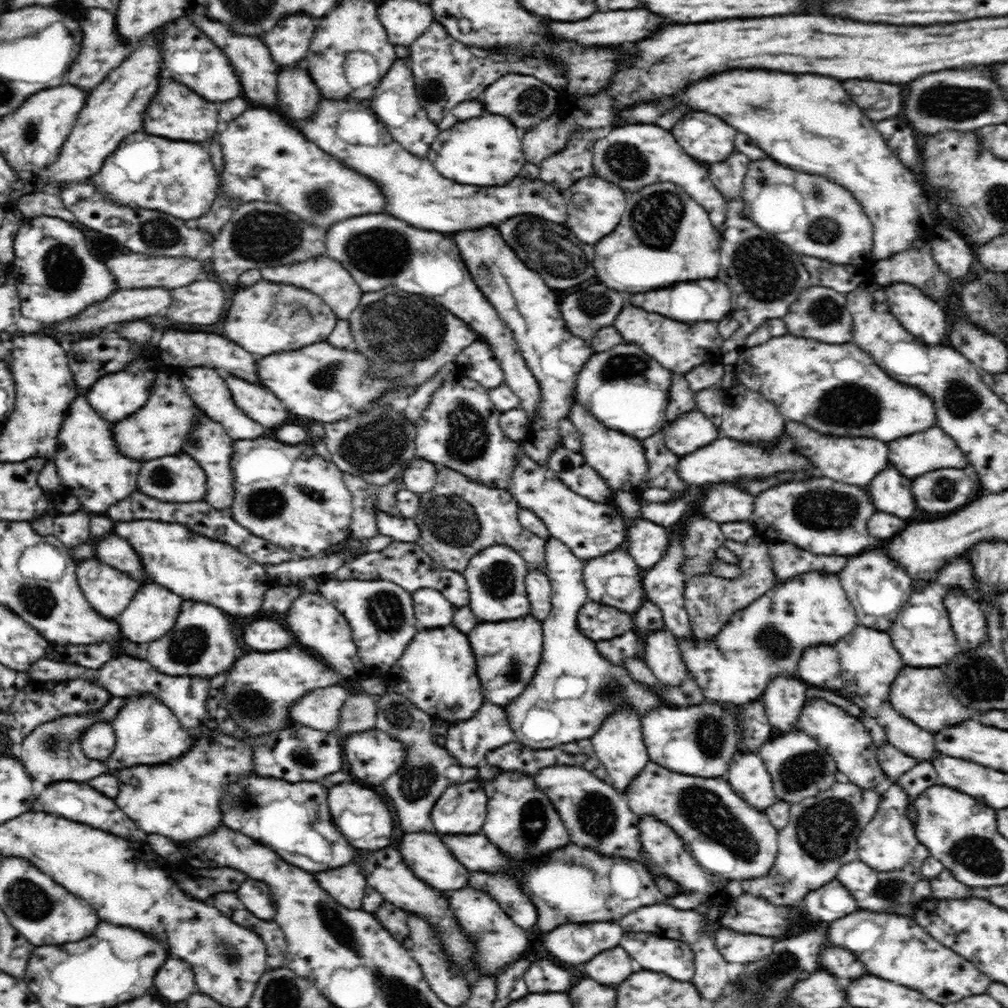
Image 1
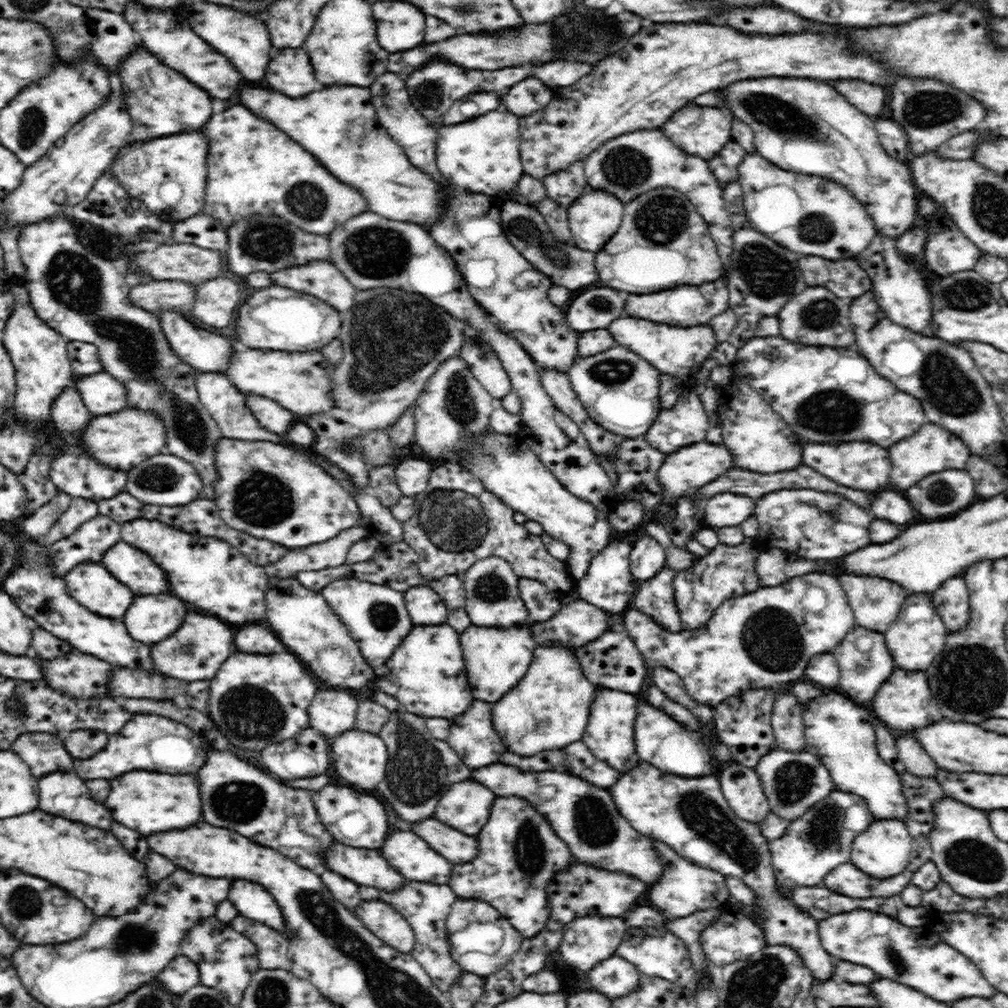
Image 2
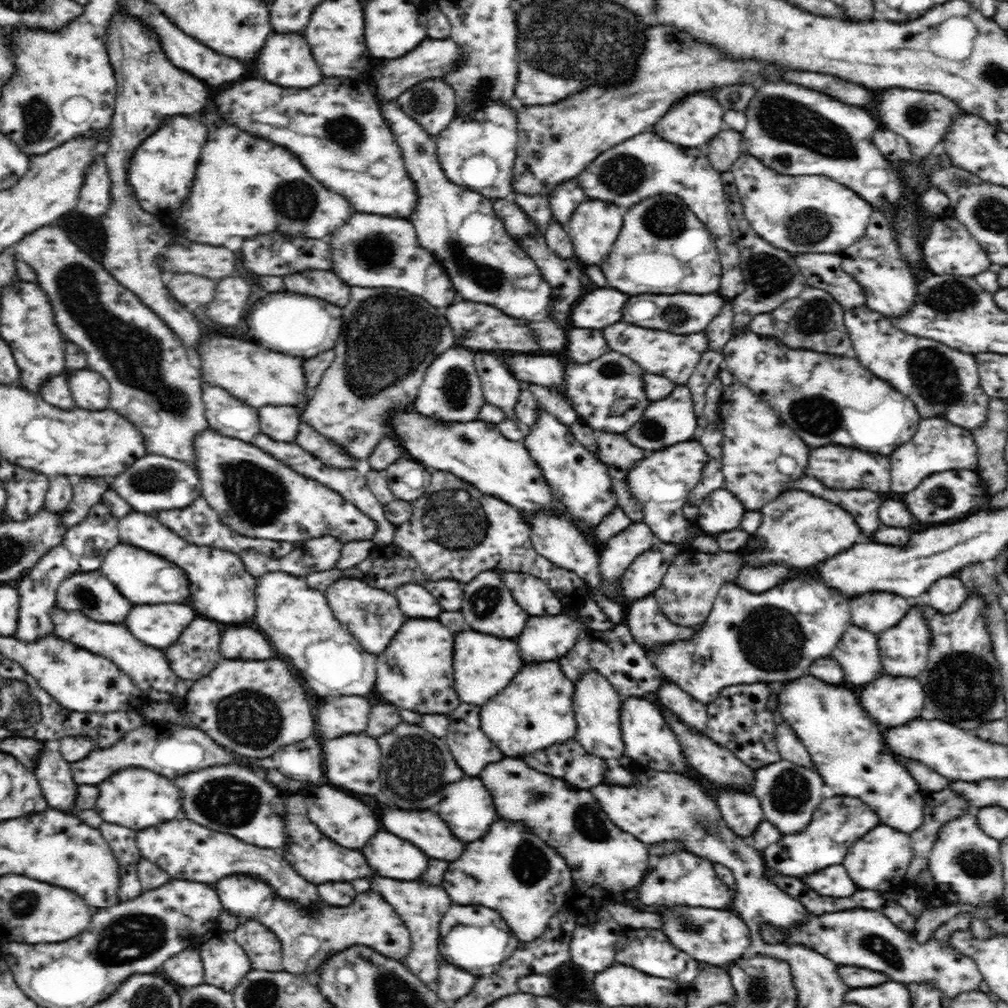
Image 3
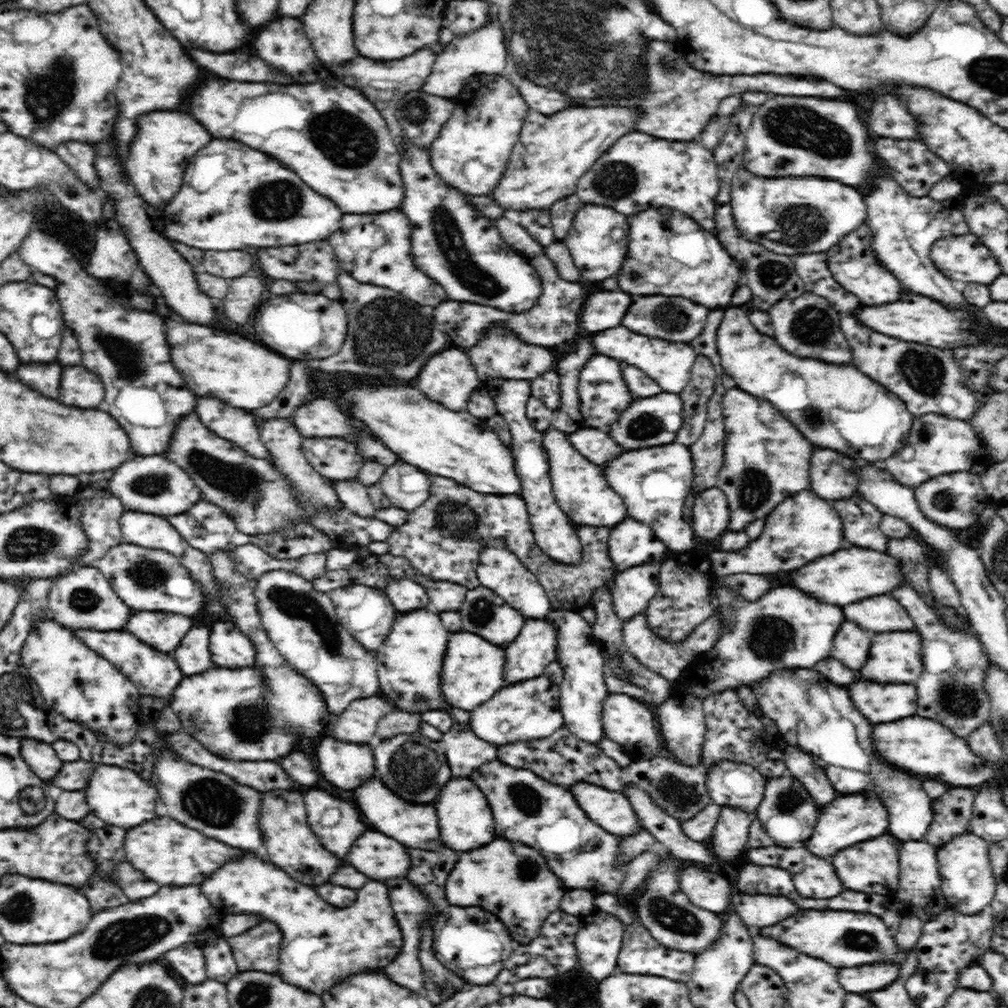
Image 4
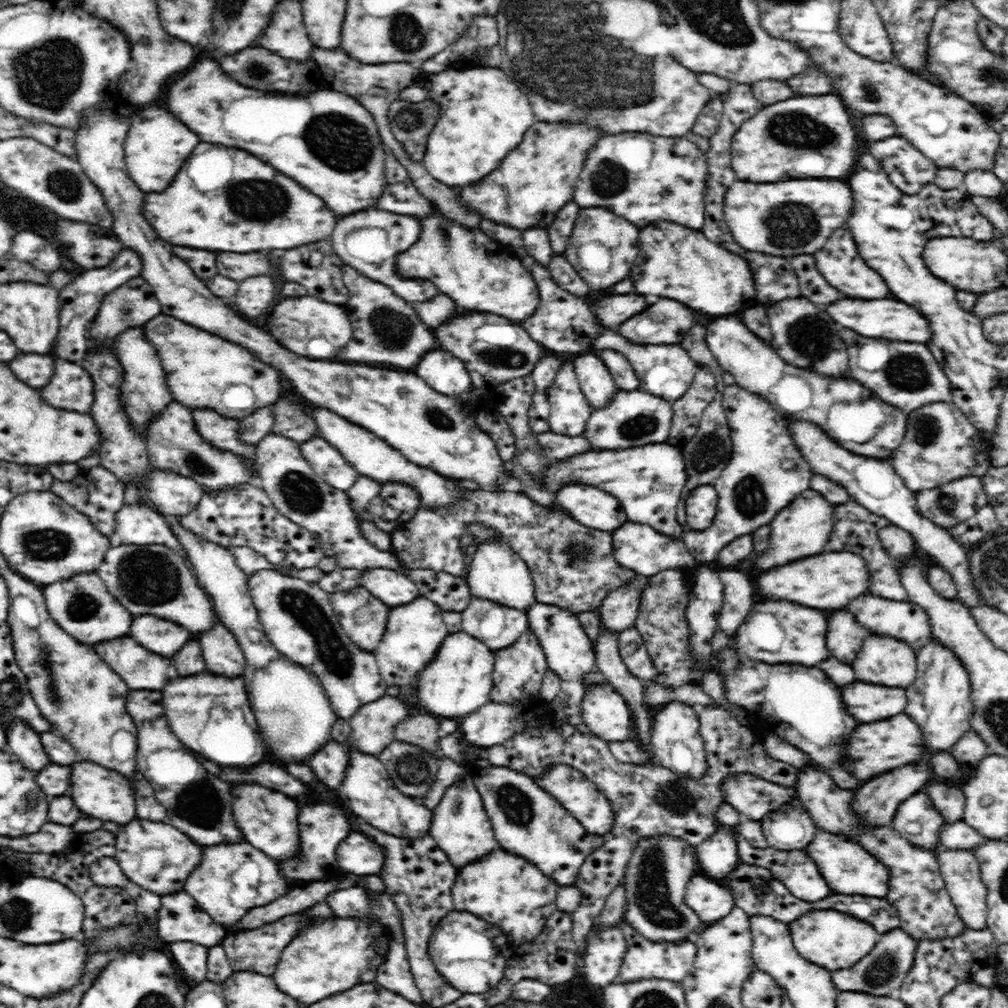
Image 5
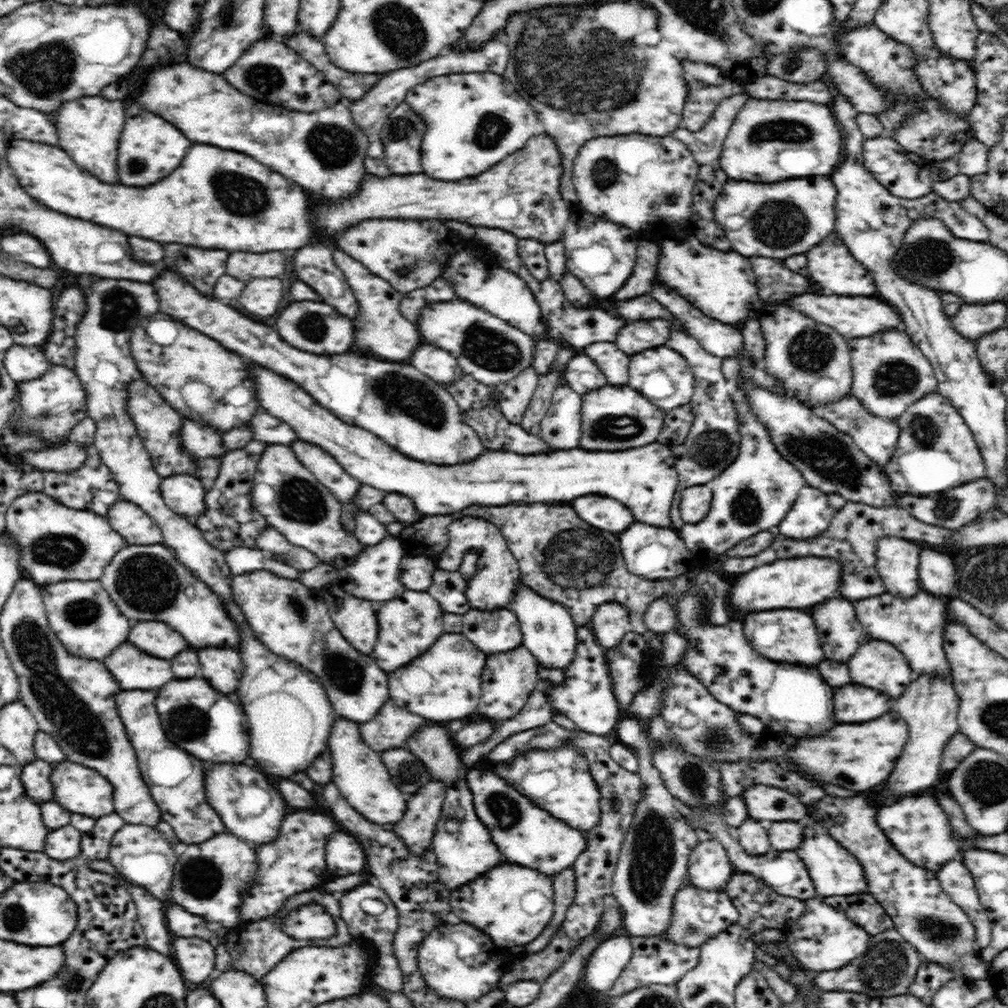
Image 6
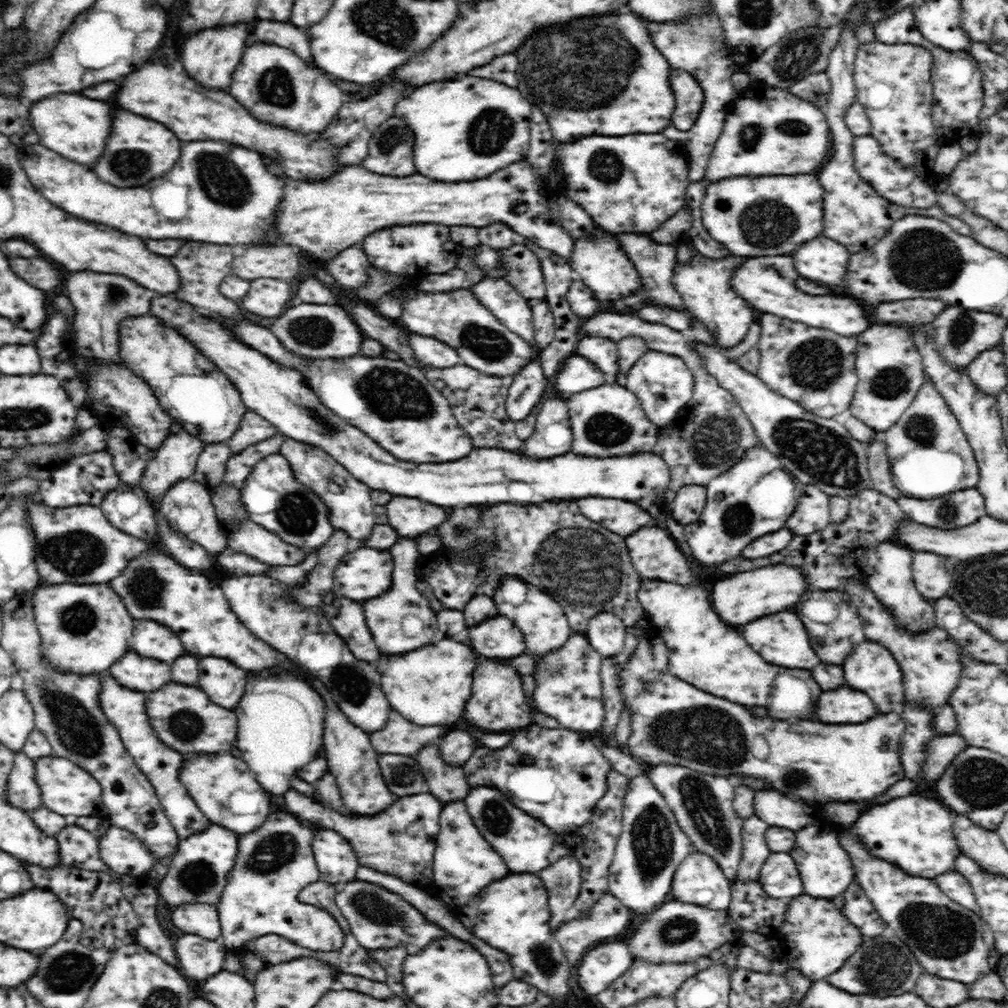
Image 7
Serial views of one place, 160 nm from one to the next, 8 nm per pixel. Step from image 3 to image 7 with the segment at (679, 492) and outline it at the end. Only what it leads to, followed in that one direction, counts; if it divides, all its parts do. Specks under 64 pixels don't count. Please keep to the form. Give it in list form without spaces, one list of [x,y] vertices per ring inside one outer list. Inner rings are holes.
[[[156,296],[152,300],[152,314],[166,326],[177,329],[232,381],[247,410],[254,411],[276,427],[286,438],[314,444],[337,460],[354,478],[367,484],[371,490],[386,491],[396,496],[412,496],[438,506],[474,504],[480,507],[498,503],[536,504],[544,500],[574,500],[574,498],[620,498],[630,500],[658,518],[664,508],[664,492],[671,474],[663,457],[635,453],[618,458],[584,458],[572,452],[550,460],[534,460],[506,452],[501,448],[476,448],[464,460],[448,464],[416,464],[398,460],[384,452],[364,431],[348,424],[330,408],[324,406],[318,395],[300,371],[283,367],[240,340],[232,340],[232,331],[216,320],[208,320],[192,305],[172,296]],[[518,484],[522,488],[518,488]],[[526,488],[526,490],[524,490]],[[536,490],[536,492],[528,492]]]

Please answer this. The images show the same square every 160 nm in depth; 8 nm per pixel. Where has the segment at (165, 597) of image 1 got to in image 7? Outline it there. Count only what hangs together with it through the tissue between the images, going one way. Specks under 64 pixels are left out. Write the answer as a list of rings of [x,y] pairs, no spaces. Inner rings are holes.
[[[136,620],[134,626],[138,628],[134,632],[134,648],[138,648],[140,656],[172,662],[184,654],[182,642],[170,628],[148,620]]]

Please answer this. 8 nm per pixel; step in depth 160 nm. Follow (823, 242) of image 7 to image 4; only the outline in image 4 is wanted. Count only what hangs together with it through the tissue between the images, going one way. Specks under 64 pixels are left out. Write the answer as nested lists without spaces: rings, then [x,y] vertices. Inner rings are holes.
[[[862,224],[850,236],[846,236],[843,240],[840,240],[840,244],[836,244],[836,248],[832,248],[832,250],[826,252],[826,256],[828,256],[828,268],[834,274],[834,278],[844,288],[848,288],[848,292],[856,294],[862,304],[874,306],[874,304],[890,304],[890,302],[900,300],[903,290],[900,281],[896,279],[893,273],[890,274],[890,271],[886,270],[886,268],[882,270],[876,264],[874,256],[870,252],[864,254],[864,250],[874,250],[874,246],[871,245],[871,237],[869,237],[869,227],[866,224]]]

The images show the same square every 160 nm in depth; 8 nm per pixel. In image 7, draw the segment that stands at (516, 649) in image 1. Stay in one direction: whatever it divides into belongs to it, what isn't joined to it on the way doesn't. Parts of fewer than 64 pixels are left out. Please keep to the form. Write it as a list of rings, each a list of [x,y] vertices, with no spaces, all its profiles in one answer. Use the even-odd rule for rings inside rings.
[[[440,640],[404,656],[381,655],[377,664],[380,688],[392,710],[397,710],[403,718],[422,727],[424,724],[446,727],[446,724],[452,724],[460,718],[470,698],[476,656],[460,642]]]

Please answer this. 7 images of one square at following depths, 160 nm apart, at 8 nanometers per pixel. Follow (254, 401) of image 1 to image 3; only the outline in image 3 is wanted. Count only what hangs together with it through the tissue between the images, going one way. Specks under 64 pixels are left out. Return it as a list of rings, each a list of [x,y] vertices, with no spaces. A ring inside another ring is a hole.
[[[268,405],[258,409],[261,431],[277,440],[294,442],[299,433],[300,411],[290,405]]]

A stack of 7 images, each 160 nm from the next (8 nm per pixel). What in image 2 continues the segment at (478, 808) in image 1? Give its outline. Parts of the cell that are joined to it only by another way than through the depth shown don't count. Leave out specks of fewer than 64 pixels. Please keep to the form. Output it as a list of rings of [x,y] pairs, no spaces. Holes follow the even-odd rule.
[[[464,780],[448,788],[440,798],[434,818],[464,832],[466,836],[476,836],[488,820],[492,810],[494,794],[478,784],[476,780]]]

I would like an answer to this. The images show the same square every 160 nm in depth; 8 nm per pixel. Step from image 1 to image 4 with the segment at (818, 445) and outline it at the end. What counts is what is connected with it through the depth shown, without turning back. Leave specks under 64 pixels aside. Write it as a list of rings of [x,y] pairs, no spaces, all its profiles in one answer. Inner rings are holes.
[[[834,450],[814,452],[810,461],[810,490],[820,494],[824,500],[844,500],[854,496],[856,492],[856,476],[854,468],[868,464],[866,460],[854,460],[842,456]]]

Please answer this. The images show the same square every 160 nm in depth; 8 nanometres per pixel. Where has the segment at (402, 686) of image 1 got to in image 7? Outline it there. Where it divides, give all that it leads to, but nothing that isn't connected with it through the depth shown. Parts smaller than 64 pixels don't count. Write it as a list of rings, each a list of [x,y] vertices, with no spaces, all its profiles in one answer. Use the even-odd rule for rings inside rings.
[[[399,538],[389,551],[395,564],[392,572],[391,587],[382,596],[364,600],[362,610],[366,616],[366,624],[382,655],[404,654],[426,644],[432,644],[432,636],[438,632],[436,612],[431,608],[430,601],[418,588],[415,566],[421,556],[415,539]]]

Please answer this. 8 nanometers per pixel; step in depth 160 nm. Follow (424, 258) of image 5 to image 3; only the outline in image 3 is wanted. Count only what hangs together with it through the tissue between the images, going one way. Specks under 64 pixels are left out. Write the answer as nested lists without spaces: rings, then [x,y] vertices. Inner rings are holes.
[[[394,101],[381,103],[381,113],[389,124],[395,140],[398,146],[401,148],[404,166],[408,168],[408,176],[412,176],[412,180],[416,180],[416,192],[420,192],[420,204],[416,206],[416,210],[412,211],[412,218],[408,218],[411,224],[414,224],[416,235],[419,238],[420,247],[427,249],[428,252],[432,252],[432,255],[436,258],[436,261],[444,268],[448,279],[452,280],[456,292],[460,298],[464,300],[472,300],[472,302],[482,302],[482,304],[492,304],[496,306],[498,310],[506,312],[508,316],[514,316],[516,319],[521,319],[526,323],[526,326],[530,327],[535,334],[535,339],[539,342],[539,352],[551,353],[556,355],[556,350],[562,350],[566,346],[566,332],[560,330],[552,320],[544,320],[544,314],[548,310],[548,306],[551,303],[551,289],[549,284],[542,280],[538,284],[536,290],[529,290],[526,288],[520,288],[518,281],[526,278],[526,276],[540,275],[541,272],[534,260],[531,260],[526,253],[523,252],[523,248],[518,246],[514,239],[510,237],[510,234],[502,228],[502,221],[496,216],[494,205],[491,199],[478,194],[473,190],[466,190],[462,186],[456,186],[452,184],[446,176],[444,171],[440,167],[439,156],[437,155],[437,146],[435,137],[428,135],[424,132],[424,128],[418,125],[418,122],[410,119],[404,111],[400,111],[400,107]],[[471,214],[484,214],[484,216],[492,216],[494,218],[494,226],[500,224],[500,230],[496,232],[478,232],[478,240],[476,240],[476,232],[474,234],[458,234],[464,220]]]

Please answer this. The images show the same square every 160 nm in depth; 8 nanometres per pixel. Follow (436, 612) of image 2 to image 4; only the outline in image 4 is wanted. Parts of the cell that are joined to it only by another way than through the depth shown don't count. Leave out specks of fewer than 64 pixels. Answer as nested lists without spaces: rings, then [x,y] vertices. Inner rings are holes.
[[[387,577],[386,586],[382,590],[393,607],[400,612],[426,608],[430,602],[426,596],[426,589],[413,580]]]

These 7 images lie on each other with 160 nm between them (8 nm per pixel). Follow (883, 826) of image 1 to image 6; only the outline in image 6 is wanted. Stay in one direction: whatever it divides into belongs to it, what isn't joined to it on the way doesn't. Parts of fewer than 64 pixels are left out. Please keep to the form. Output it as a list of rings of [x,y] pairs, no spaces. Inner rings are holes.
[[[808,818],[803,822],[804,842],[795,852],[800,852],[800,859],[804,860],[812,882],[816,884],[816,894],[818,896],[850,896],[866,892],[866,882],[864,882],[864,870],[856,862],[856,858],[848,852],[846,848],[840,846],[839,842],[832,838],[822,823],[814,818]]]

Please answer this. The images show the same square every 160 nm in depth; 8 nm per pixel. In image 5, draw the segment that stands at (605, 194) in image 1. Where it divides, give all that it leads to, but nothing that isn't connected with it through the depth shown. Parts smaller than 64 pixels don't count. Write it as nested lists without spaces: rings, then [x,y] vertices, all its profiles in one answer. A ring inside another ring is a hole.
[[[581,208],[563,256],[592,290],[604,290],[632,271],[640,252],[640,229],[628,219],[605,208]]]

